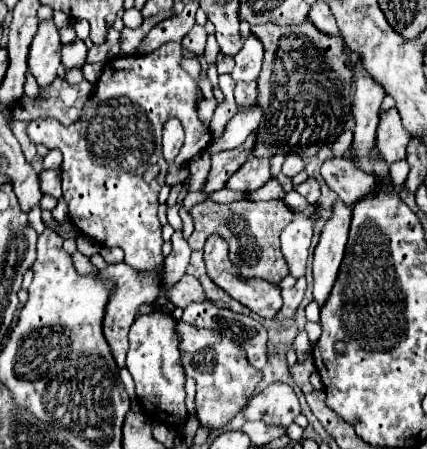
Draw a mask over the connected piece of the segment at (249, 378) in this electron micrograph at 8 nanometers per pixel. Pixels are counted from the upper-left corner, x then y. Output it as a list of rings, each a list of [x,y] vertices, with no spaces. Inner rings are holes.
[[[182,321],[178,325],[178,331],[182,333],[180,351],[182,351],[184,371],[188,377],[192,377],[196,381],[198,419],[202,423],[210,425],[212,429],[222,429],[224,425],[230,423],[230,419],[242,407],[246,407],[248,397],[252,395],[254,387],[262,379],[262,371],[254,369],[248,363],[246,353],[240,347],[236,347],[236,343],[224,341],[224,337],[220,337],[220,333],[212,333],[208,329],[196,329]]]

